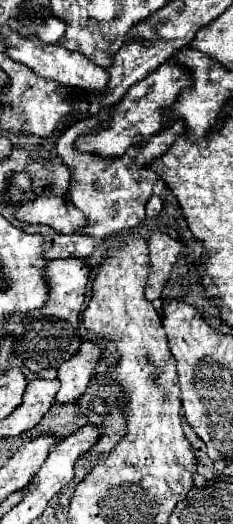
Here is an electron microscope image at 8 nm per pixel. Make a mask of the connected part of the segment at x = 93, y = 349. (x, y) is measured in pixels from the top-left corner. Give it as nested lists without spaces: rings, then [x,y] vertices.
[[[86,340],[82,342],[76,356],[58,366],[58,378],[62,382],[58,392],[58,402],[72,402],[84,394],[92,378],[94,366],[100,362],[100,358],[102,358],[100,344]]]

